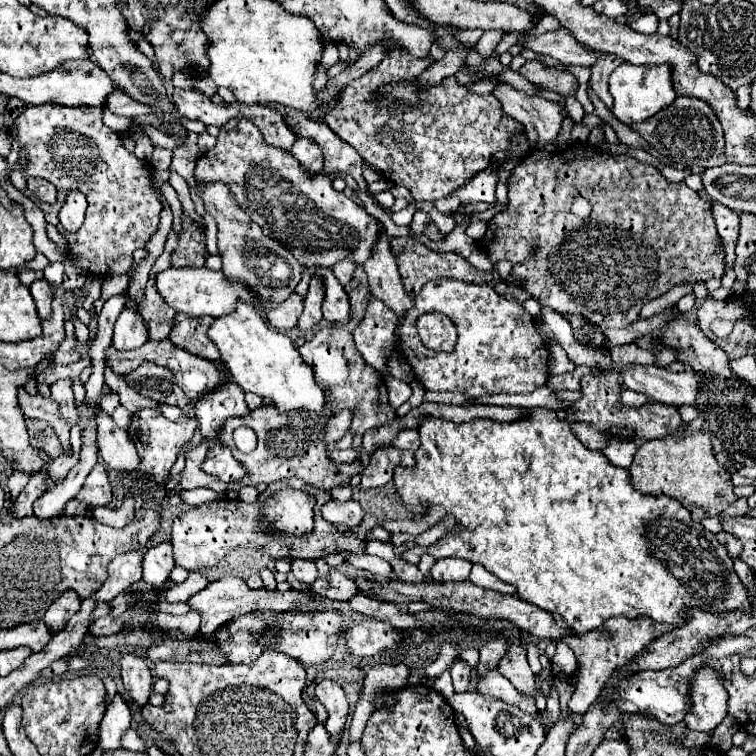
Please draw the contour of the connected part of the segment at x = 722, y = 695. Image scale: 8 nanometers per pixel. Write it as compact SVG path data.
M704 665L690 677L692 709L686 713L684 723L688 729L710 733L728 715L728 691L724 677L710 665Z

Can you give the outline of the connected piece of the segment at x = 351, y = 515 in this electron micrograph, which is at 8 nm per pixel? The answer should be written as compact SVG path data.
M332 499L322 505L322 517L330 523L344 523L348 527L354 527L362 521L364 511L354 499L350 499L350 501Z

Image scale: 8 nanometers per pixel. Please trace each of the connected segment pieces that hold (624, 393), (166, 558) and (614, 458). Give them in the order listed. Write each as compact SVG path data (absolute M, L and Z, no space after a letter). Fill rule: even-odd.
M622 385L620 401L622 401L622 405L626 405L626 407L634 407L634 409L638 409L638 407L642 407L642 405L648 401L648 397L642 395L642 393L636 393L636 391L632 391L632 389L628 389L628 387Z
M168 541L150 547L142 559L142 579L152 587L162 587L174 567L172 545Z
M608 437L606 447L602 453L608 457L608 461L616 467L628 467L634 453L636 453L636 443L630 439L620 439L620 437Z

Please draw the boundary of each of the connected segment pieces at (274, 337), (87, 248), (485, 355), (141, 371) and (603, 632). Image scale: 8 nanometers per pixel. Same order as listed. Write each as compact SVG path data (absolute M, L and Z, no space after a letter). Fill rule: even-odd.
M242 299L236 303L236 311L224 317L216 317L208 329L208 337L214 341L222 355L222 363L232 373L234 381L258 397L270 397L278 411L292 409L324 409L324 393L314 381L312 369L302 361L300 353L294 349L294 343L288 335L278 333L268 327L262 313Z
M60 103L28 105L24 113L16 117L12 131L18 147L28 153L26 165L16 161L14 169L10 169L12 185L26 197L30 197L30 191L26 189L28 177L48 179L58 189L56 207L40 207L48 223L62 231L58 211L72 189L82 191L88 199L84 227L66 235L70 257L76 259L84 271L96 277L128 273L132 253L146 247L160 225L162 203L160 191L154 187L150 165L128 151L122 145L120 135L104 125L102 107L66 107Z
M456 279L424 283L420 293L414 297L413 307L406 311L402 323L398 325L398 349L408 359L416 379L430 391L460 391L470 397L484 397L496 393L532 393L548 381L548 347L538 333L532 315L520 303L500 297L488 283L474 285ZM435 311L446 313L456 323L458 343L456 351L452 353L434 353L426 349L418 339L416 320L424 313Z
M150 361L142 363L132 373L126 373L124 381L142 397L154 399L158 403L178 405L182 409L188 409L188 405L192 403L182 393L182 389L178 389L178 383L174 381L174 375L170 373L170 369L150 363Z
M610 617L606 619L606 623L594 631L588 631L586 635L580 637L564 637L562 641L566 641L572 651L576 653L576 659L580 663L580 673L576 677L576 691L572 695L572 699L568 701L568 709L582 715L586 713L586 709L590 707L590 703L596 701L600 689L604 687L606 679L610 679L610 673L614 673L618 667L628 665L636 655L642 653L642 649L646 645L650 645L650 641L662 637L668 631L678 629L680 625L670 625L670 623L654 623L650 617L636 617L636 619L628 619L628 617Z

